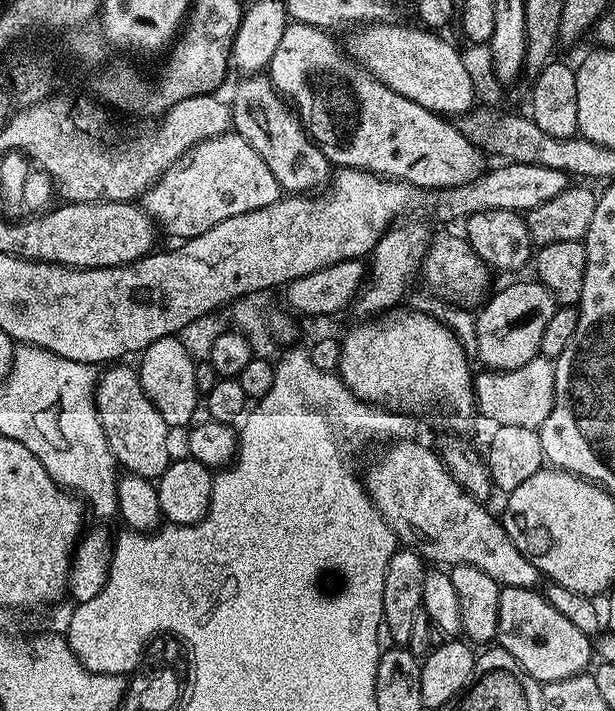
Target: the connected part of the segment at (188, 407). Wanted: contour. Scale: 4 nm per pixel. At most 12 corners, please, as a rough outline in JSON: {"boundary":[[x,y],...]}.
{"boundary":[[179,335],[138,363],[142,390],[172,430],[197,419],[197,361]]}

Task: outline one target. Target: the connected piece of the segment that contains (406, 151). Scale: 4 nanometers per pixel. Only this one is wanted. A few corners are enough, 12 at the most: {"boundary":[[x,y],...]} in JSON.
{"boundary":[[289,23],[266,69],[341,168],[425,190],[486,168],[451,119]]}

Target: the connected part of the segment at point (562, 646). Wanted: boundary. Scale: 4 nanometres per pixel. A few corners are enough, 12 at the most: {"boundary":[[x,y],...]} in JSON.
{"boundary":[[501,587],[499,647],[541,685],[594,660],[539,591]]}

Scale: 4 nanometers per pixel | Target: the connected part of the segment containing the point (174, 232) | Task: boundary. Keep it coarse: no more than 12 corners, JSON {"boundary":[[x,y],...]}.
{"boundary":[[229,130],[198,142],[142,207],[181,241],[280,199]]}

